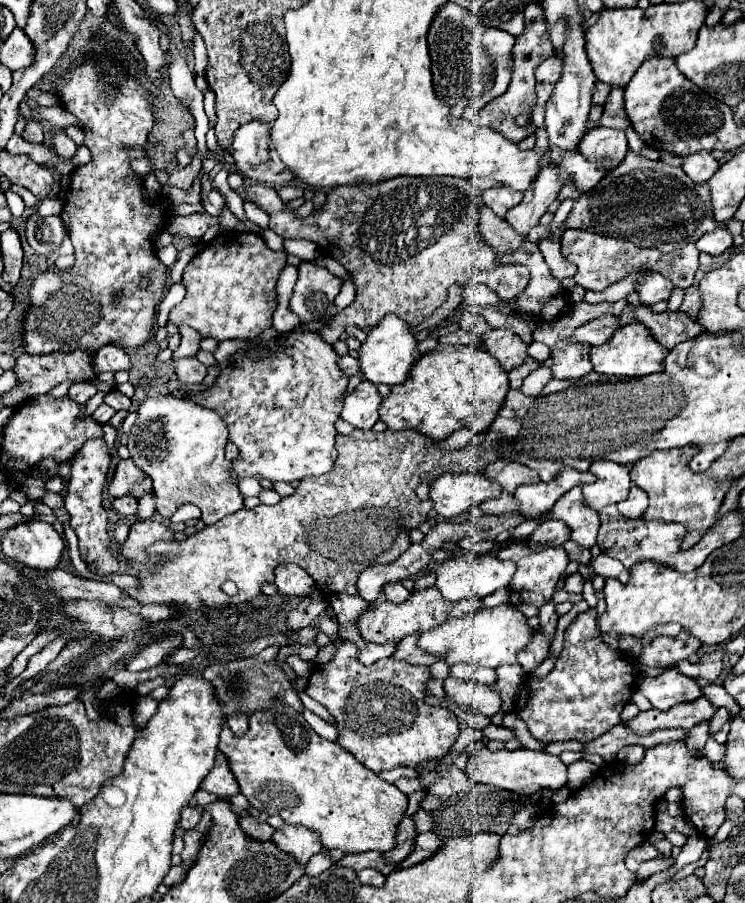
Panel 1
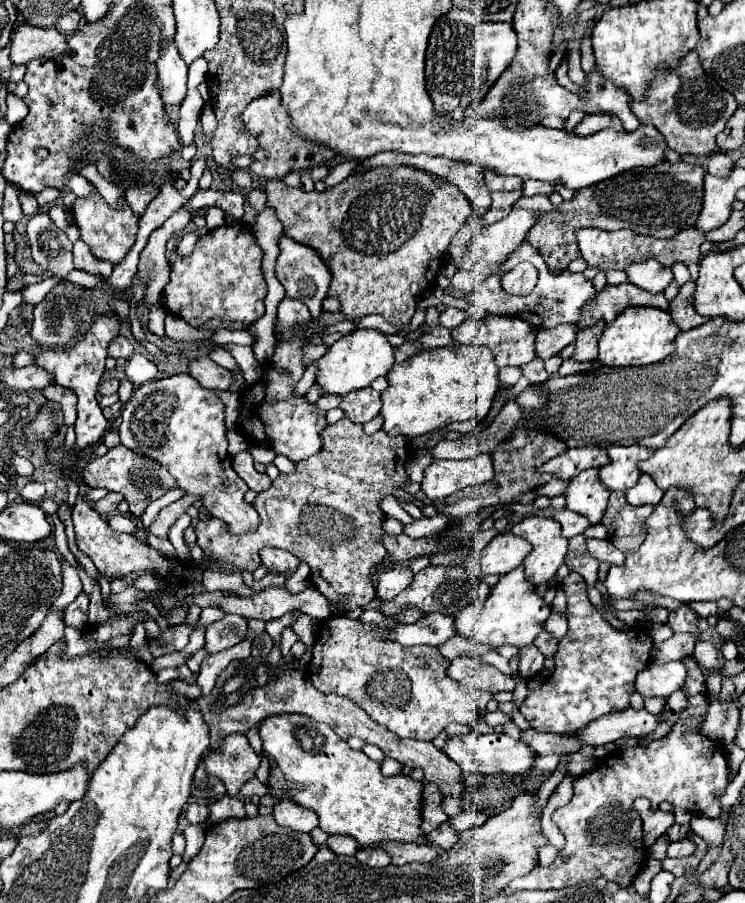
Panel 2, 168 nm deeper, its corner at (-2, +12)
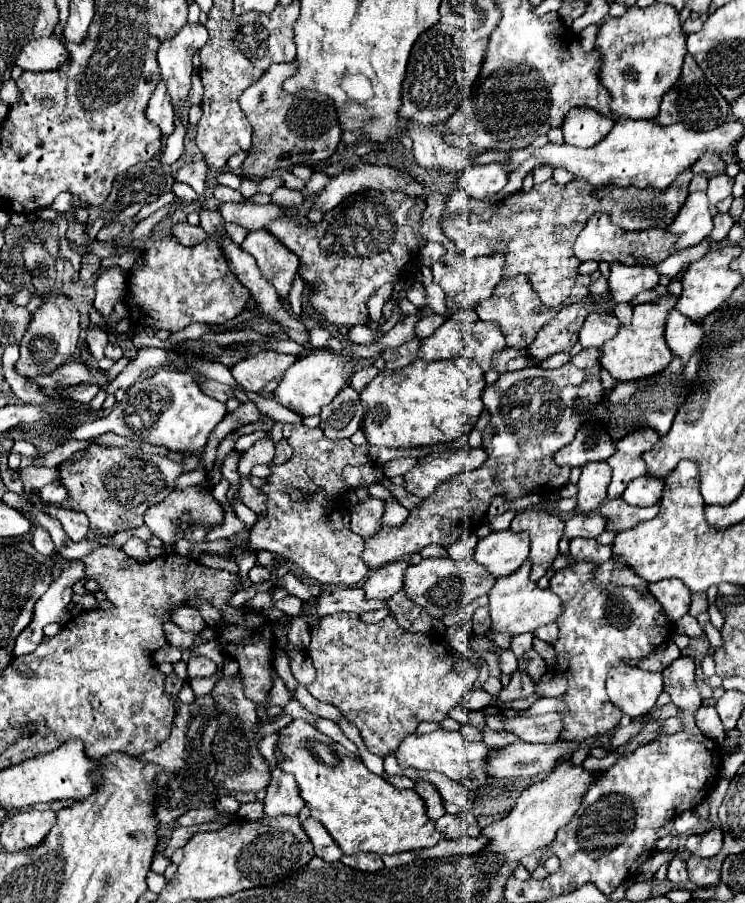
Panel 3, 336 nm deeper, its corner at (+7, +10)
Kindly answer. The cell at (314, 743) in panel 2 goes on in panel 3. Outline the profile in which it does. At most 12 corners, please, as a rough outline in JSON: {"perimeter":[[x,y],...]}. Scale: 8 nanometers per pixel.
{"perimeter":[[292,720],[280,768],[344,854],[444,838],[414,790]]}

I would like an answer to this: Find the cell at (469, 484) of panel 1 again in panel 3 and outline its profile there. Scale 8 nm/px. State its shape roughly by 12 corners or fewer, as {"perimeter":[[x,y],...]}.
{"perimeter":[[482,448],[428,454],[404,474],[428,498],[438,484],[486,462]]}

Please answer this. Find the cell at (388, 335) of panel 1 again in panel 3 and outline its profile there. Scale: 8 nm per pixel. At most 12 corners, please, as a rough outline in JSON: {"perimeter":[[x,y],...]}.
{"perimeter":[[312,350],[286,370],[276,402],[316,416],[350,386],[358,360]]}

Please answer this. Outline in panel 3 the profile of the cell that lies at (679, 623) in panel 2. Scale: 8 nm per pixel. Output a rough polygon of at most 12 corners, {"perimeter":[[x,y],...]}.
{"perimeter":[[676,578],[650,584],[670,622],[690,606],[688,588]]}

